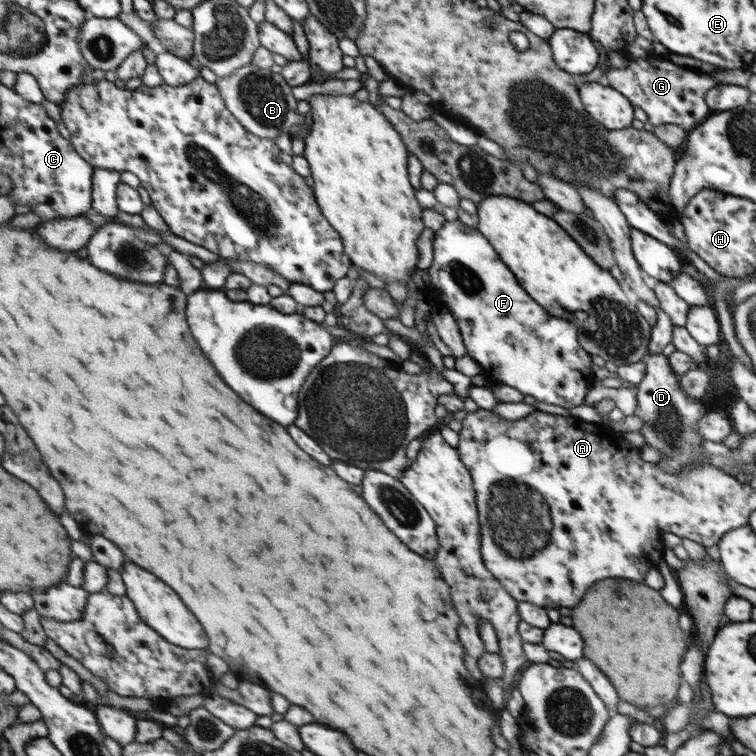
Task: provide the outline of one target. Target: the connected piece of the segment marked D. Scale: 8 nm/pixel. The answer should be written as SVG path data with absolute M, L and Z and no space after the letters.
M662 358L645 359L646 374L642 382L637 386L637 405L641 410L640 418L644 422L644 426L639 433L646 439L647 444L654 449L659 449L662 452L663 458L658 460L657 466L660 466L664 471L668 473L680 473L681 468L689 466L689 464L700 464L697 459L694 462L690 462L690 456L698 452L704 452L700 447L701 441L697 434L698 419L702 419L710 408L702 403L700 399L693 398L692 395L686 394L682 390L681 379L677 375L677 372L673 370L673 366L668 360Z

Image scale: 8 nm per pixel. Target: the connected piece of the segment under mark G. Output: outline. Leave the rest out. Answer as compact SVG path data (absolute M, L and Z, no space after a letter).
M636 58L629 60L626 67L611 67L603 81L607 86L624 94L634 106L640 106L654 127L676 125L684 130L694 130L713 113L709 104L705 102L705 95L720 83L711 73L702 74L690 70L680 65L676 66L666 58L664 64L660 64L658 58Z

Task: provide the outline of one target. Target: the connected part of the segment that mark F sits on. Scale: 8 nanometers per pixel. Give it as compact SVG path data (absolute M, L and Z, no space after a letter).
M458 219L445 220L442 225L443 228L434 238L432 265L427 268L430 276L429 289L436 302L448 308L456 318L467 354L483 367L486 374L483 385L492 387L497 382L507 384L524 395L534 396L537 401L554 404L562 412L583 404L594 378L590 372L589 351L580 343L580 328L586 320L586 313L578 311L574 313L574 319L552 316L545 307L522 290L514 274L506 268L504 262L500 262L490 241L480 231L466 226Z

